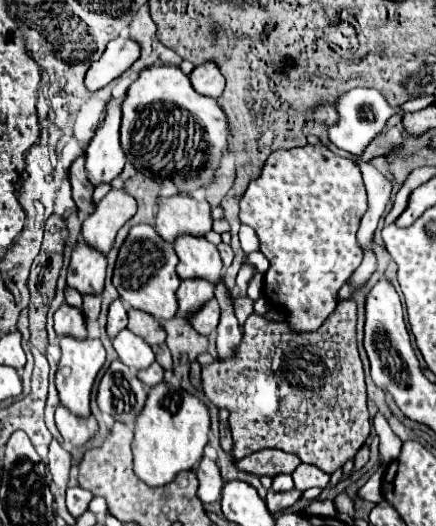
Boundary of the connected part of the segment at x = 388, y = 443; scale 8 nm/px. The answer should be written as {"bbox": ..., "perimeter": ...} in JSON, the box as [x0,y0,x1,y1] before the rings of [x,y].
{"bbox":[373,413,403,465],"perimeter":[[[381,413],[375,415],[373,427],[375,427],[375,431],[377,431],[379,439],[381,439],[381,443],[379,443],[379,453],[381,453],[383,465],[389,465],[391,461],[397,461],[397,457],[401,455],[401,445],[403,445],[403,441],[391,431],[387,419],[385,419]]]}

